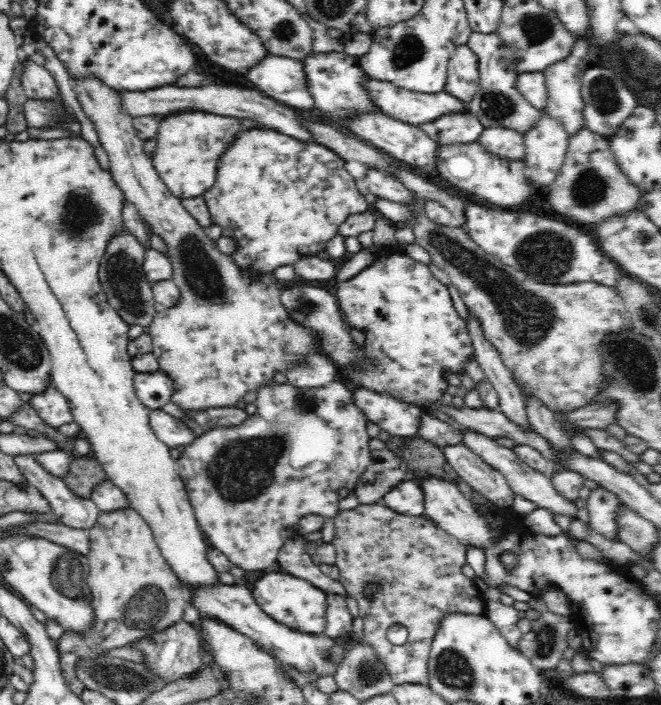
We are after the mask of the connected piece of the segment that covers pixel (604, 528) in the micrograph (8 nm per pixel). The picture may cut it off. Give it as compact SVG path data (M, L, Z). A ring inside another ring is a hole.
M596 484L590 489L586 499L586 510L588 510L589 523L596 534L610 542L620 542L620 510L627 508L626 503L618 494L610 491L608 487Z

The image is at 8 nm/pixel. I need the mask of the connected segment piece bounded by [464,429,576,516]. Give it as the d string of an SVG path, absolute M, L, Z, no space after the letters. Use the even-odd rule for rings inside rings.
M472 429L464 431L464 437L466 437L464 444L470 447L478 456L481 456L492 468L495 468L502 474L510 490L512 490L518 498L534 503L536 508L552 509L552 511L556 511L556 513L576 516L576 506L574 503L572 506L569 506L569 502L565 502L565 500L556 496L552 490L552 485L549 483L548 477L539 470L528 466L523 460L520 460L520 458L512 452L512 449L501 446L495 439L488 438L482 433L478 433Z

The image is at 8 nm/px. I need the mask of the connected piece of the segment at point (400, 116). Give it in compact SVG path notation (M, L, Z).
M369 78L366 85L370 87L372 98L382 108L384 114L410 125L421 126L424 122L432 122L436 118L450 114L469 114L469 106L465 100L456 97L456 95L446 91L446 89L431 93L411 91L398 88L389 82L378 82Z

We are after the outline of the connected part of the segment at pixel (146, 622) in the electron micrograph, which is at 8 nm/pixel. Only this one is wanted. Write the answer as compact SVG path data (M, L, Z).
M122 505L114 510L101 510L98 513L87 532L85 555L90 567L87 580L97 606L96 628L86 636L66 632L60 640L61 653L74 651L78 656L96 658L105 649L128 646L134 637L145 635L148 630L153 632L182 621L185 607L190 603L188 593L184 591L178 577L163 557L150 525L132 505Z

